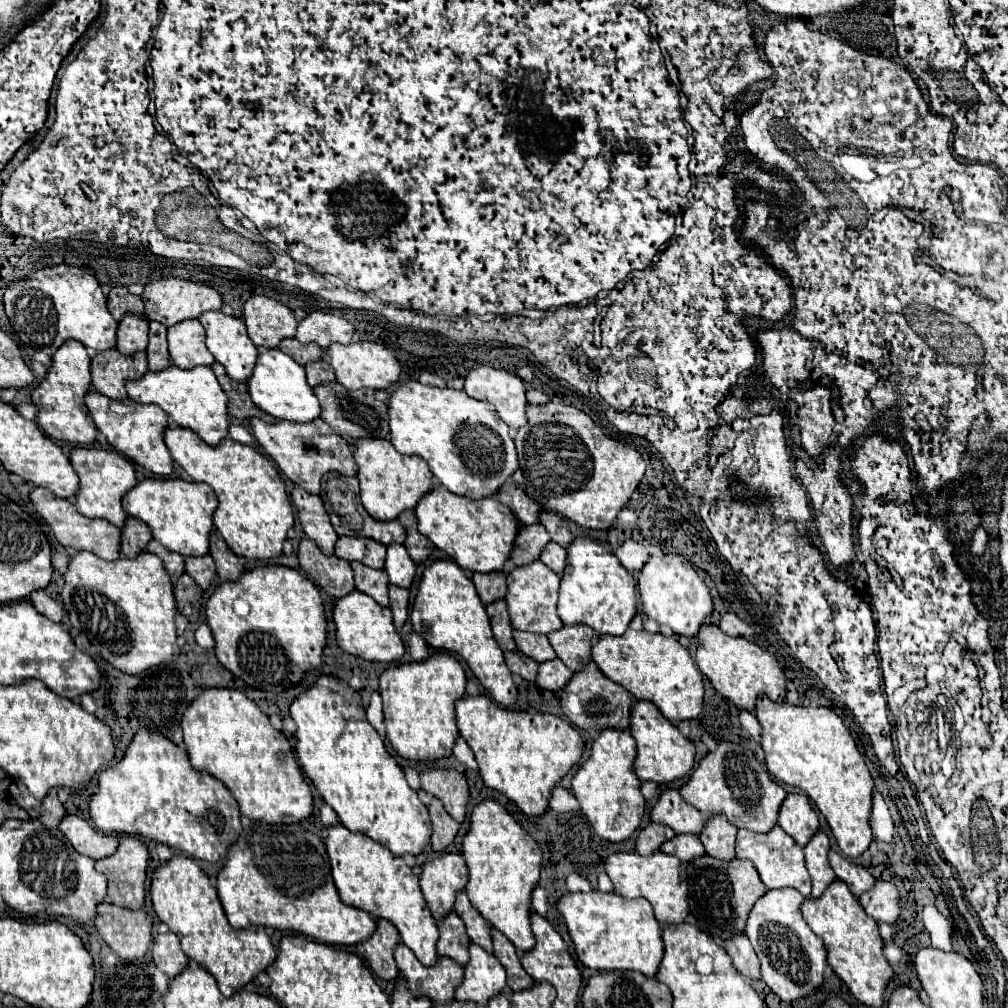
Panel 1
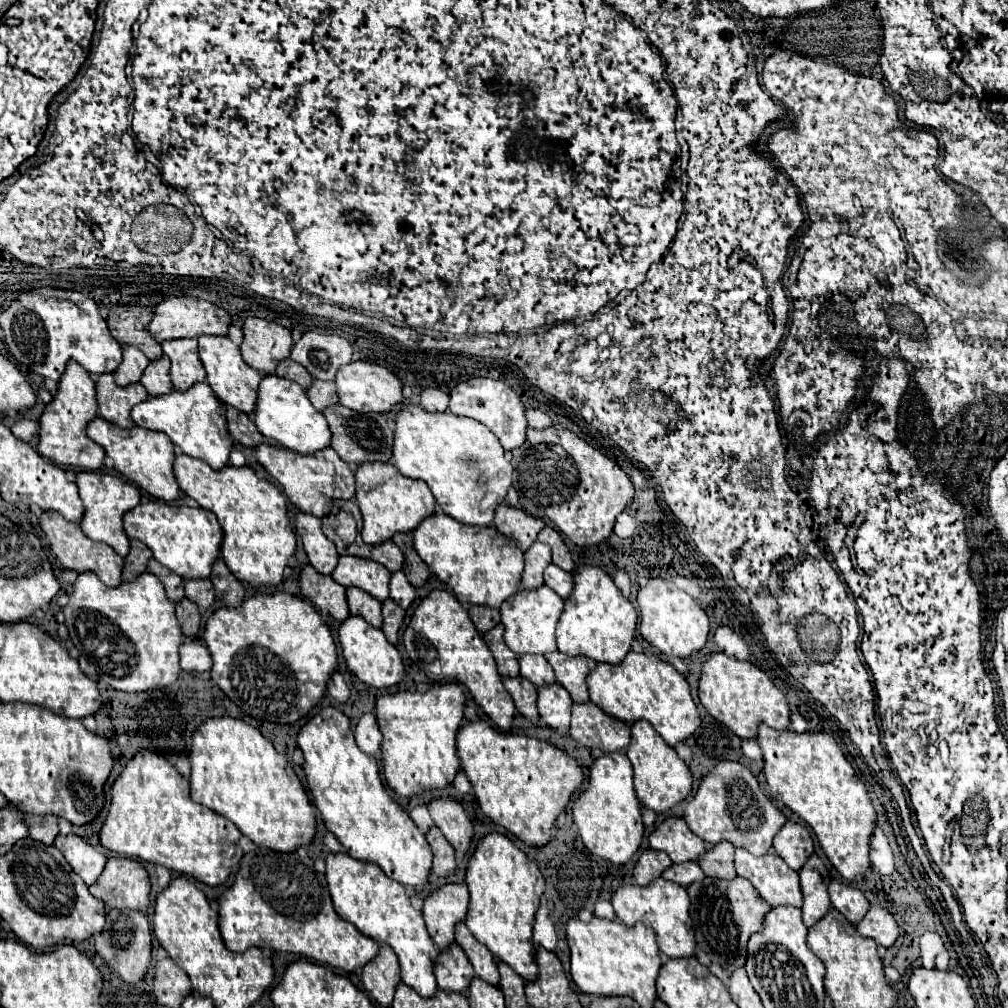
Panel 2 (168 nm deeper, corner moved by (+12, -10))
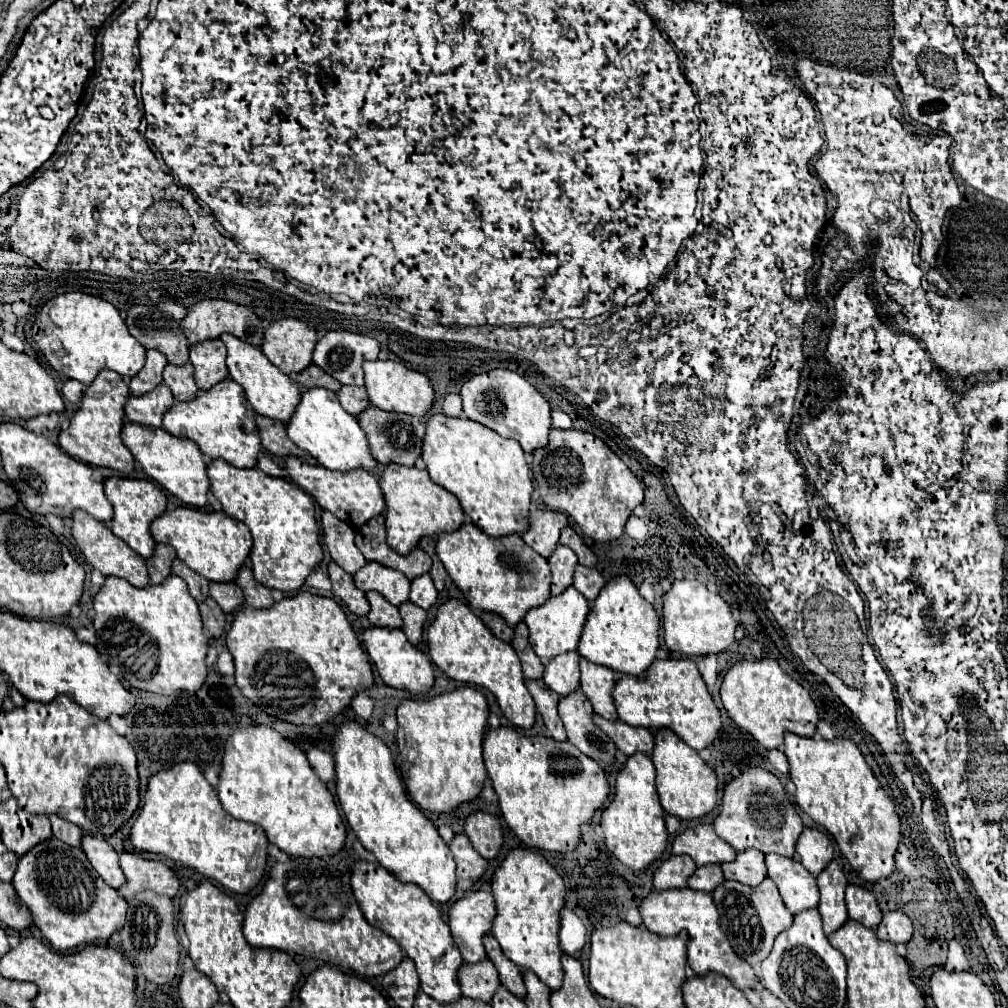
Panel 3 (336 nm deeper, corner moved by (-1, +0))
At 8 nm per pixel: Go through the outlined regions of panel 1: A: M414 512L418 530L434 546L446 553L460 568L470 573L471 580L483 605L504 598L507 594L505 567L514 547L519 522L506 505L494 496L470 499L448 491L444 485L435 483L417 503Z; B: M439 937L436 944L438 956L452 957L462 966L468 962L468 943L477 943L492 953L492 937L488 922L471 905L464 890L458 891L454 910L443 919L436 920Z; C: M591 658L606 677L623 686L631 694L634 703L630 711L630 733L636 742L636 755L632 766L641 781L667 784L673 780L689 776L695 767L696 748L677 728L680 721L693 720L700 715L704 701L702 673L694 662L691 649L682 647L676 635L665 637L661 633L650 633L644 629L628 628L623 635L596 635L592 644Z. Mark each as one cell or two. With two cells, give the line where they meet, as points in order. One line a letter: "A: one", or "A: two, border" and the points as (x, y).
A: two, border (504, 571), (472, 571), (470, 573)
B: two, border (454, 909), (454, 912), (462, 921), (470, 941)
C: two, border (634, 700), (641, 698), (650, 700), (675, 724)

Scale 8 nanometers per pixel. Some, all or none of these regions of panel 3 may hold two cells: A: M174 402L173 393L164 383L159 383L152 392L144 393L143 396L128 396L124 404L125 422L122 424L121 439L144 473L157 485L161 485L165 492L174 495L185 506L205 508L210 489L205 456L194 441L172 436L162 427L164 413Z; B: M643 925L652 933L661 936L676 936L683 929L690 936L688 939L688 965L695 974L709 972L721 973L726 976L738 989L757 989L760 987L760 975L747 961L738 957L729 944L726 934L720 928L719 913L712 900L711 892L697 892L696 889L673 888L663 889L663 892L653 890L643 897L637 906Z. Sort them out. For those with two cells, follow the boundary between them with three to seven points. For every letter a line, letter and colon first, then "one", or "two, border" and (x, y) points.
A: two, border (125, 420), (143, 424), (161, 427)
B: one

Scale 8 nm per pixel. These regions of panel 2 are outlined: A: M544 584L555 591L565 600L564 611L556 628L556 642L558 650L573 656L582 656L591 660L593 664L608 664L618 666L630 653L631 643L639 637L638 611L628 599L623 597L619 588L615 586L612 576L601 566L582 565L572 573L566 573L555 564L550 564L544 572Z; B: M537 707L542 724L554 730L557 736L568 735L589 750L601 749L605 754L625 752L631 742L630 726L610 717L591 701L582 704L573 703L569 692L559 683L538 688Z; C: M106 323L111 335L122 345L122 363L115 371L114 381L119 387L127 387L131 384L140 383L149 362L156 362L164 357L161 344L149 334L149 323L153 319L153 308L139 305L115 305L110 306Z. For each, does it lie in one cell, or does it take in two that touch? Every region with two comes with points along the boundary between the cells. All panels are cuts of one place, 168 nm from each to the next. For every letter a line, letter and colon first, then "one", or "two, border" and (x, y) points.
A: two, border (572, 573), (573, 589), (565, 600)
B: two, border (572, 702), (569, 719), (569, 735)
C: two, border (122, 346), (134, 345), (149, 361)

